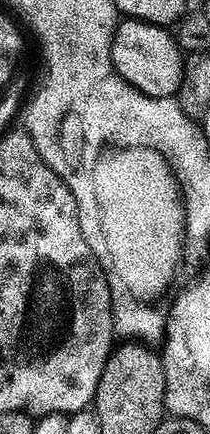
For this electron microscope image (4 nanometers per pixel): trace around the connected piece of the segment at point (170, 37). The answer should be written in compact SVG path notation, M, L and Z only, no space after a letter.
M128 18L118 23L113 35L111 62L117 73L131 86L135 86L135 90L156 100L176 97L185 69L183 49L168 27Z

